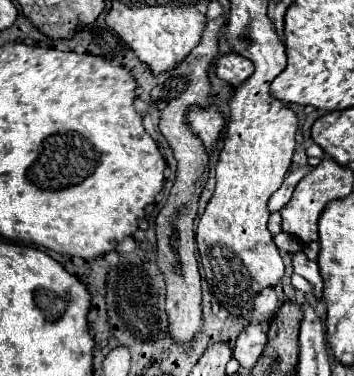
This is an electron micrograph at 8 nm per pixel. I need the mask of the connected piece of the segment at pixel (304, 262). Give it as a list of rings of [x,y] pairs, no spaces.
[[[299,251],[299,253],[293,255],[293,269],[295,269],[295,273],[305,277],[313,285],[313,293],[315,293],[317,301],[321,301],[323,279],[321,279],[321,273],[319,273],[319,265],[315,261],[311,261],[303,251]]]

